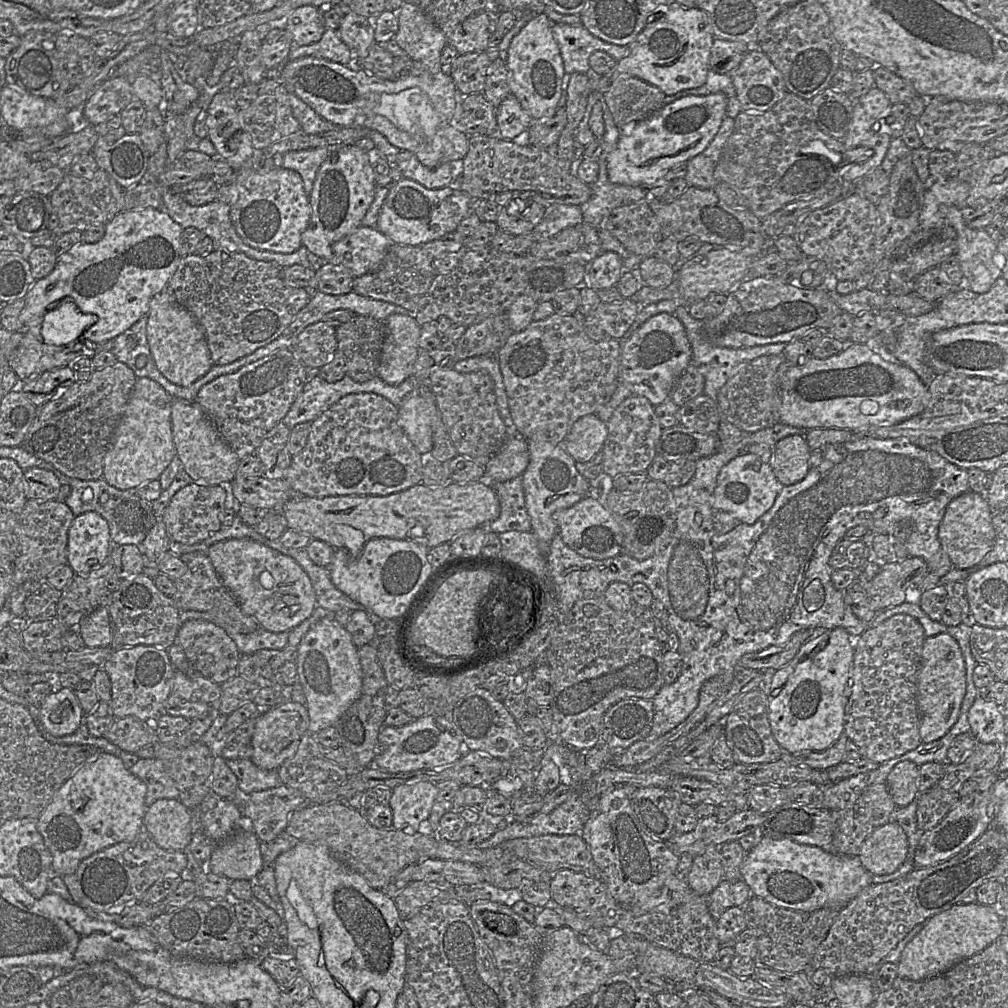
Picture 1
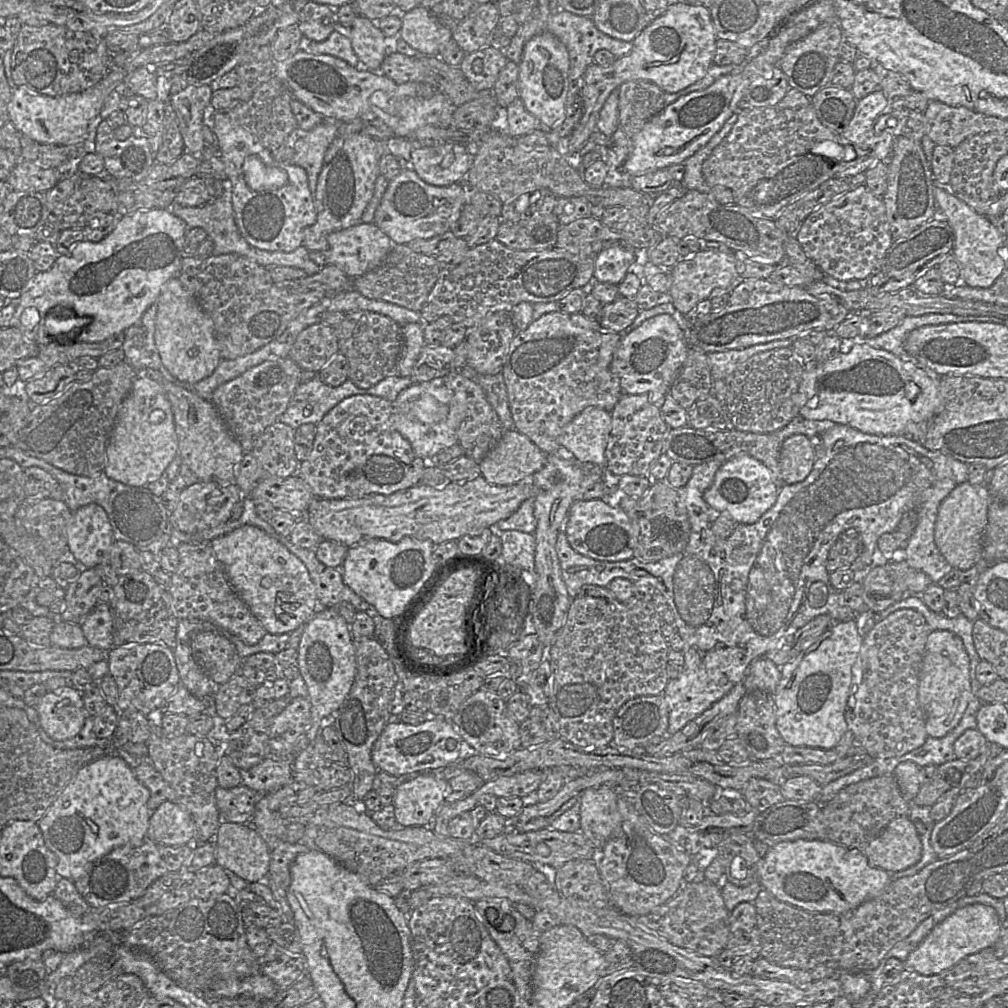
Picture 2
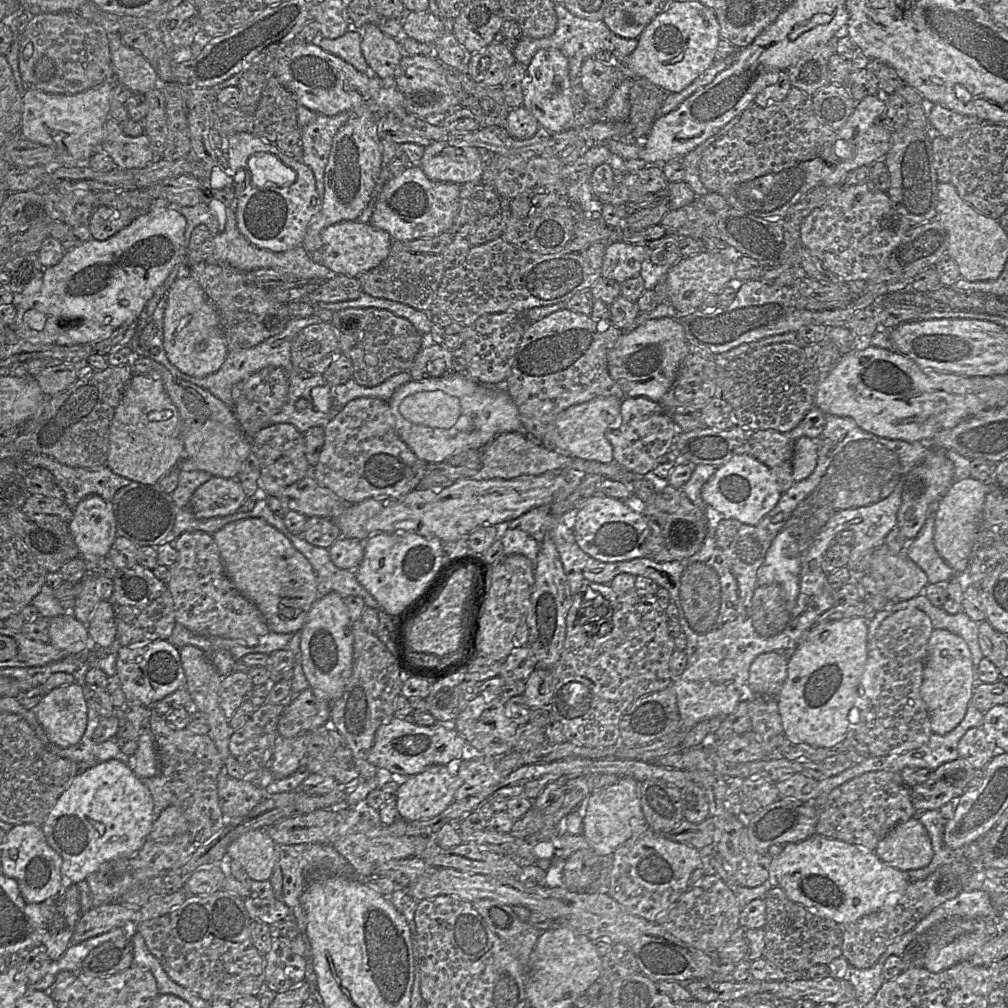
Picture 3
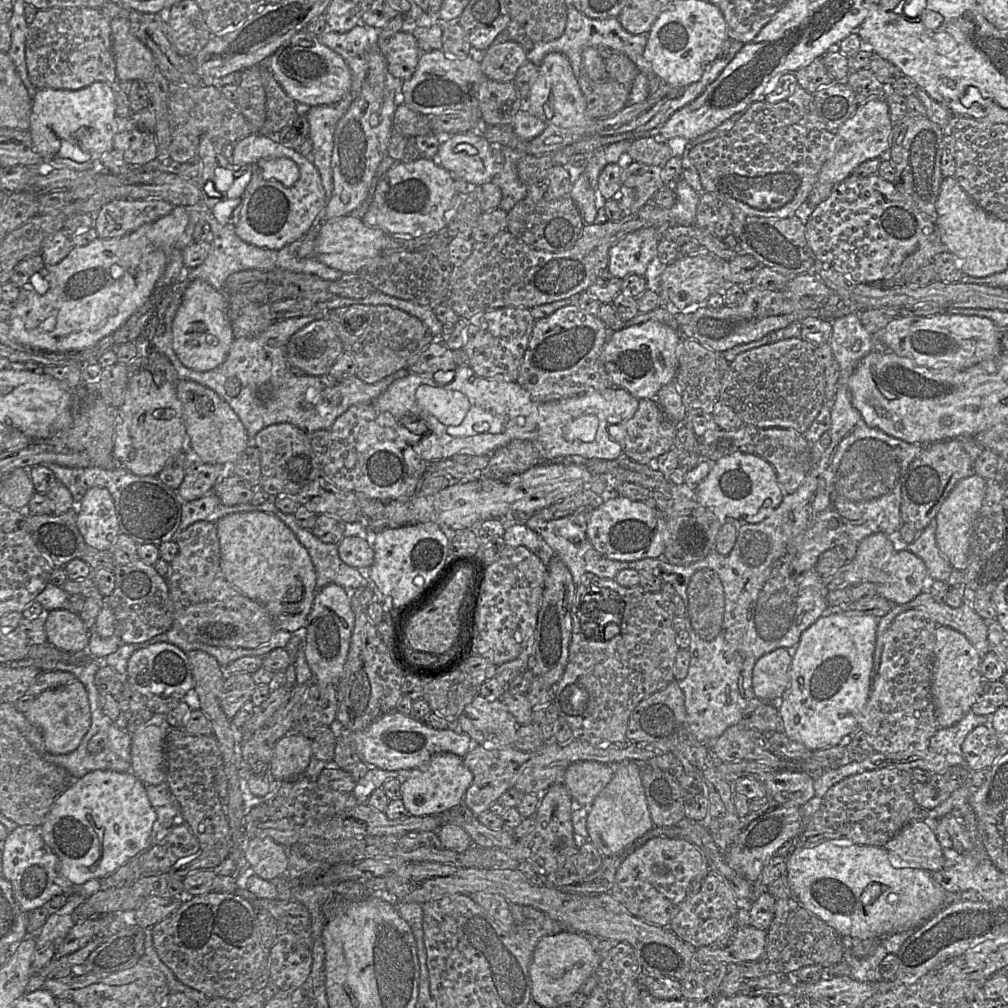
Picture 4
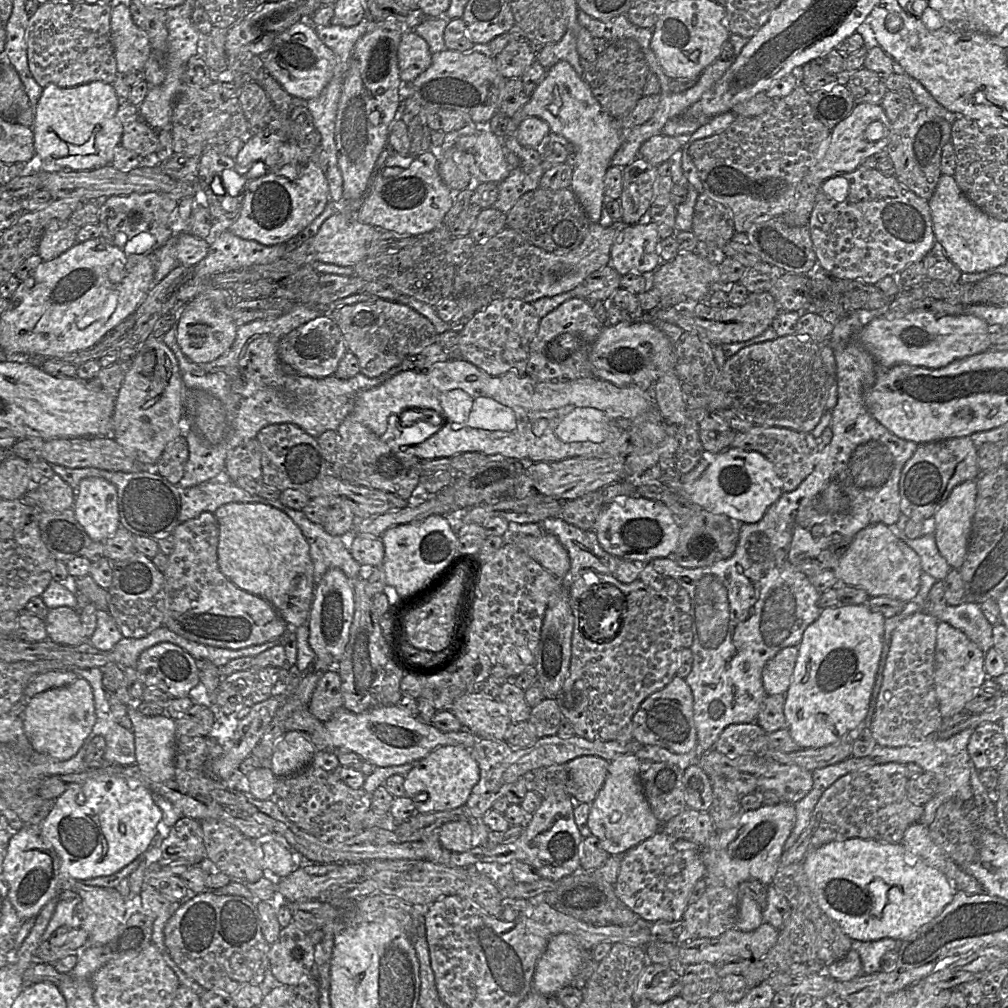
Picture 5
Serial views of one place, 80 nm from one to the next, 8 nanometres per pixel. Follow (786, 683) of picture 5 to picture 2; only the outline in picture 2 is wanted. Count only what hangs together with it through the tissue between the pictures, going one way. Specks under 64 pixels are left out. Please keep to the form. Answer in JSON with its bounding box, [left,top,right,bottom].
[744,657,781,695]

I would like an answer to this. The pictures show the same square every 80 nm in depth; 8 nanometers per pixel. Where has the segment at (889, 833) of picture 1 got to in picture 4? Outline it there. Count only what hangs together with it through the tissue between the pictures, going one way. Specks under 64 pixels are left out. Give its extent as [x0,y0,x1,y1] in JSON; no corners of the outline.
[884,820,944,872]

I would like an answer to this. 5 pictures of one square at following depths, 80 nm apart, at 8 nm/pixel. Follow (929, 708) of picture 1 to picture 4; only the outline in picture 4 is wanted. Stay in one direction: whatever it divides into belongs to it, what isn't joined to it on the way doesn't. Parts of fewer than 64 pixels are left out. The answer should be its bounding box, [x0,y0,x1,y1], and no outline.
[930,626,984,728]

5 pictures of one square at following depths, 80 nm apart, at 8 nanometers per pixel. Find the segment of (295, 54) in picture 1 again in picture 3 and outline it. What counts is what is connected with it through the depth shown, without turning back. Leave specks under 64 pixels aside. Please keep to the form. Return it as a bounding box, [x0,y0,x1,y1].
[311,28,371,73]

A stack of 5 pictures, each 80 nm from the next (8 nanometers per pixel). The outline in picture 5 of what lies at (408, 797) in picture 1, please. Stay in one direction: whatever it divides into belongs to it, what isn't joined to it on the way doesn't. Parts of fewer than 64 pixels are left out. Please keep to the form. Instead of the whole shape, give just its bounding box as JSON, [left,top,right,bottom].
[403,745,479,813]

